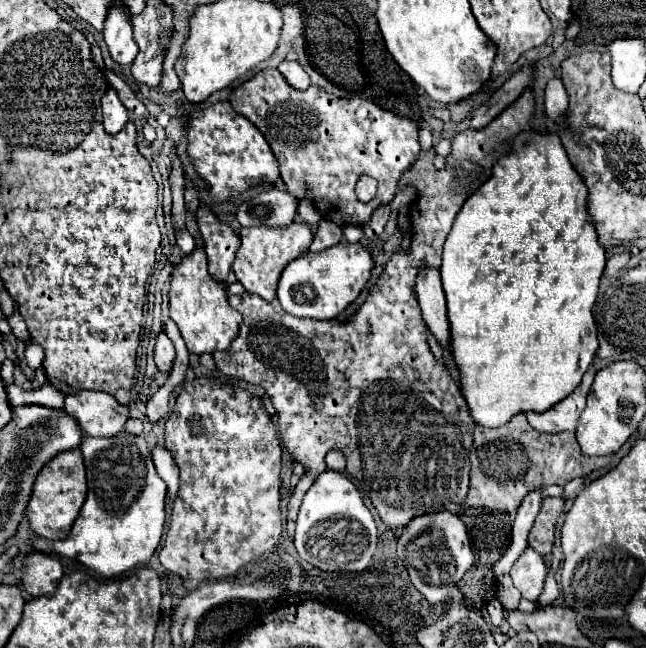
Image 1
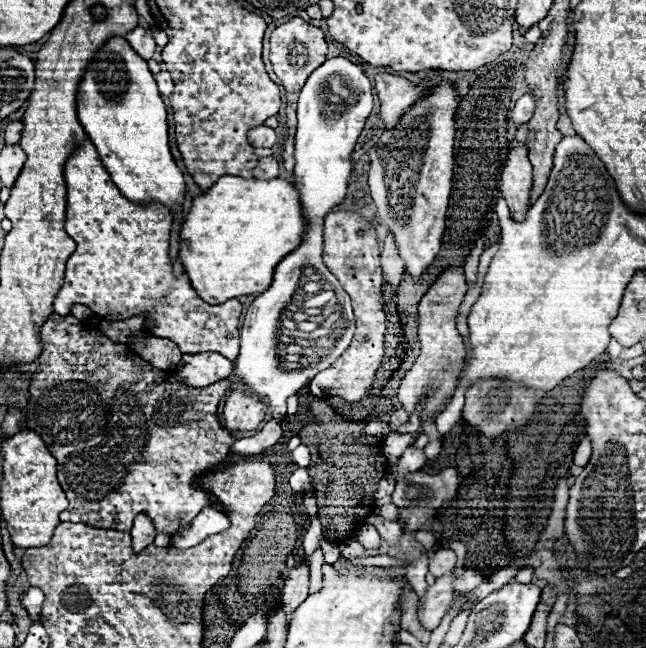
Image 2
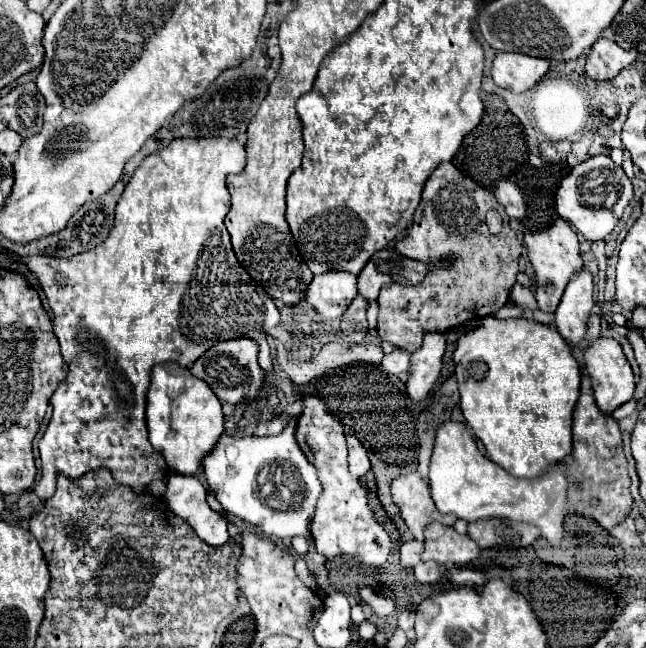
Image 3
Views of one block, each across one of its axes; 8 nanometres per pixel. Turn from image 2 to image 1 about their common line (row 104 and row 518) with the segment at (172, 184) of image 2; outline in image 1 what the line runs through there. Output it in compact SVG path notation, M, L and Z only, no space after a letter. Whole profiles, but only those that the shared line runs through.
M120 432L110 438L82 436L80 452L84 456L88 498L66 540L48 540L34 536L32 546L46 554L76 558L104 578L120 576L128 570L146 566L156 552L164 530L166 484L158 476L144 436Z

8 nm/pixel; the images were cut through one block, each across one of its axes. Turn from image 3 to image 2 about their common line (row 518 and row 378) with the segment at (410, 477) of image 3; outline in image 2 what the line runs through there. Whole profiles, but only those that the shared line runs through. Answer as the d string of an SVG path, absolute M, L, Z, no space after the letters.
M450 266L446 268L436 282L428 288L428 292L422 296L418 314L420 314L420 324L418 324L418 338L420 338L420 356L416 358L412 370L406 374L398 388L398 398L408 414L412 414L420 402L420 396L428 386L434 386L434 390L428 394L422 418L438 412L438 408L444 406L444 400L448 400L456 388L456 378L460 374L460 368L464 366L464 340L456 330L456 316L460 302L464 298L464 292L468 290L468 284L464 280L464 270L460 266Z

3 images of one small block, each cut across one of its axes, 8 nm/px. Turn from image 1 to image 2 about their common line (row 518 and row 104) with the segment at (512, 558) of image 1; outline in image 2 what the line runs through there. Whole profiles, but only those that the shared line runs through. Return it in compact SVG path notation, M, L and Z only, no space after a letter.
M524 94L520 100L516 100L516 104L512 108L512 114L508 118L518 128L518 126L526 124L532 118L532 112L534 112L534 96L532 94Z

